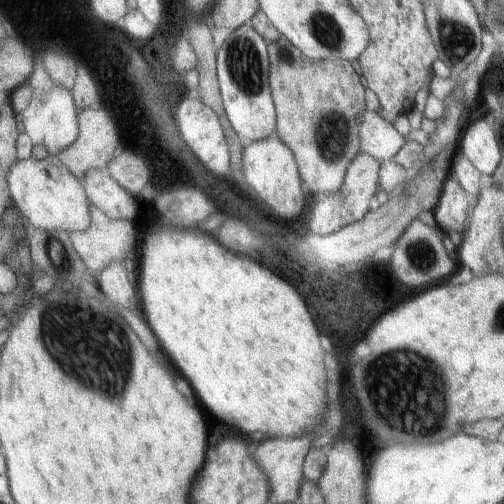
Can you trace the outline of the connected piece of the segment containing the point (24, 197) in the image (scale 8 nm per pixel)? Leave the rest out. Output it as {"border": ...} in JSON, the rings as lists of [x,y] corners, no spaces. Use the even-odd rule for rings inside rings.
{"border":[[[49,156],[45,160],[19,160],[11,168],[11,202],[19,208],[19,212],[29,220],[31,228],[47,230],[47,232],[89,232],[93,226],[93,214],[91,214],[91,196],[87,192],[87,186],[77,178],[71,168],[63,164],[59,156]]]}

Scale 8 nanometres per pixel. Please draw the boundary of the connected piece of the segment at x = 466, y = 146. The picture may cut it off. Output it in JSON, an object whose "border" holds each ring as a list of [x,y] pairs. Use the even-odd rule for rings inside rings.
{"border":[[[483,118],[467,124],[467,128],[461,132],[459,150],[481,174],[489,176],[497,170],[501,160],[501,150],[493,134],[491,122],[485,122]]]}

